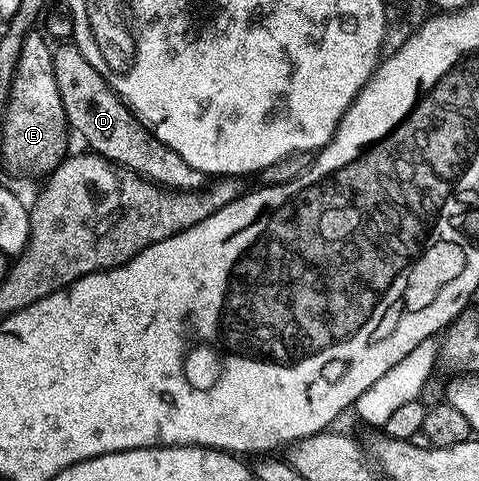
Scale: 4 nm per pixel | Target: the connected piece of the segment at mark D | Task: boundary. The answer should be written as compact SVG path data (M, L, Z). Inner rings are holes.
M63 41L53 50L53 73L57 77L57 89L61 93L63 108L67 114L70 130L75 131L88 143L90 150L104 155L115 163L122 163L131 171L146 176L167 187L194 189L204 186L203 172L193 169L173 149L166 147L144 123L132 112L130 107L112 91L103 78L99 67L89 65L81 49L73 41Z

